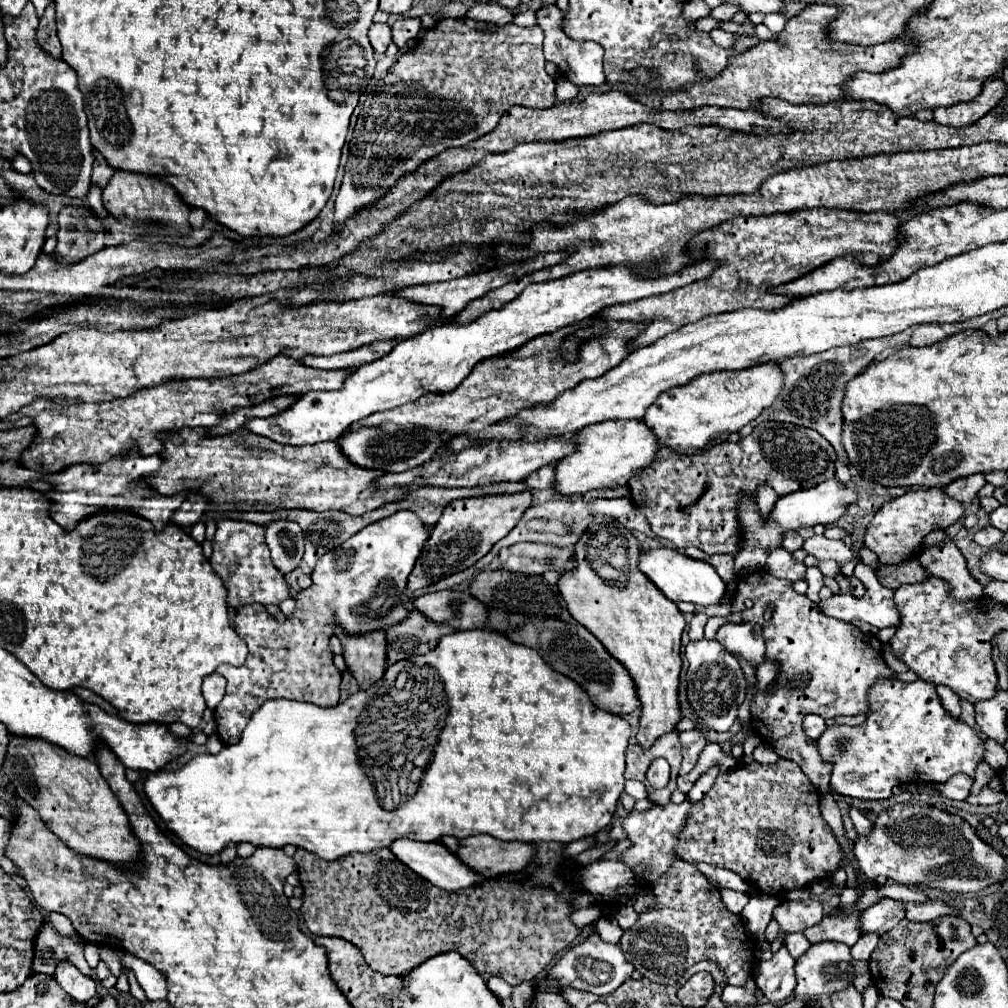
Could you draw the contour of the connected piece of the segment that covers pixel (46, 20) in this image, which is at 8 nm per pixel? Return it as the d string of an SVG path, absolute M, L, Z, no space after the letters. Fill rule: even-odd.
M53 1L49 3L49 7L45 9L45 15L39 21L39 27L37 27L37 43L51 57L55 57L55 59L61 57L61 43L59 43L57 29L55 29L55 3Z

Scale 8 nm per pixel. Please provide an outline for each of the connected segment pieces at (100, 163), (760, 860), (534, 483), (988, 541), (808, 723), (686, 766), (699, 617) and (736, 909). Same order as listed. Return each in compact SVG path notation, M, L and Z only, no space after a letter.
M95 151L95 165L93 165L93 183L97 185L97 187L105 187L107 183L109 183L109 179L111 179L111 175L113 175L113 169L105 163L105 159L101 157L101 153L99 151Z
M779 759L777 763L773 765L763 765L763 763L757 763L753 761L751 765L745 765L745 767L737 767L733 771L727 771L727 773L721 773L713 787L709 789L709 793L705 795L703 801L699 801L697 805L691 807L691 815L685 823L685 827L681 829L679 833L679 843L675 847L675 853L683 859L683 861L689 861L689 863L697 863L697 861L703 861L703 863L709 863L709 865L715 865L715 867L723 867L723 869L729 869L737 875L741 875L741 879L747 879L745 883L749 883L753 889L759 889L763 893L771 893L771 895L777 895L777 891L791 891L793 887L807 887L809 883L817 881L817 879L825 879L829 873L833 873L839 865L841 865L841 847L831 831L831 827L823 821L821 813L819 813L819 791L811 785L811 781L807 779L807 775L799 769L797 763L793 761L787 761L787 759Z
M545 465L545 467L541 467L537 473L525 477L525 485L527 485L529 489L547 489L547 487L551 487L551 483L553 483L553 475L555 475L553 465Z
M988 525L975 533L975 543L983 547L993 546L1001 541L1003 533L991 525Z
M805 715L803 729L805 729L805 733L807 733L811 739L819 739L819 737L823 735L823 731L827 729L827 723L825 723L825 719L819 717L819 715Z
M699 729L683 731L683 733L679 733L679 739L681 739L681 753L683 753L681 775L685 775L685 773L689 773L695 767L701 751L707 745L707 739L705 739L705 735Z
M695 613L691 623L689 623L689 637L691 641L697 641L703 637L703 629L705 629L705 623L707 623L707 615L705 613Z
M729 891L729 893L721 893L721 901L725 903L725 909L729 913L741 915L741 911L747 905L749 897L747 897L747 893L733 893L733 891Z

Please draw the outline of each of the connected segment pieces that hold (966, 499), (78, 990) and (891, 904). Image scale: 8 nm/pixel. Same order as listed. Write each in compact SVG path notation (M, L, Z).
M971 475L971 477L965 477L965 479L957 479L957 481L953 481L953 483L949 483L943 491L949 495L949 497L953 497L961 503L970 503L975 497L977 497L977 493L979 493L979 489L985 485L985 477L983 475Z
M61 961L57 965L55 971L55 979L61 985L61 989L65 989L65 993L79 1001L79 1003L87 1003L91 997L97 995L97 981L85 977L75 965L71 965L69 961Z
M881 899L873 907L865 909L861 915L861 927L863 933L877 933L883 935L891 927L895 927L905 917L905 901L893 901L893 899Z

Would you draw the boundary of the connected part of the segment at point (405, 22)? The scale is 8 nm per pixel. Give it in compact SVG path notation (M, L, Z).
M397 19L393 25L393 43L403 49L409 41L417 39L419 31L421 31L421 21L419 19Z

